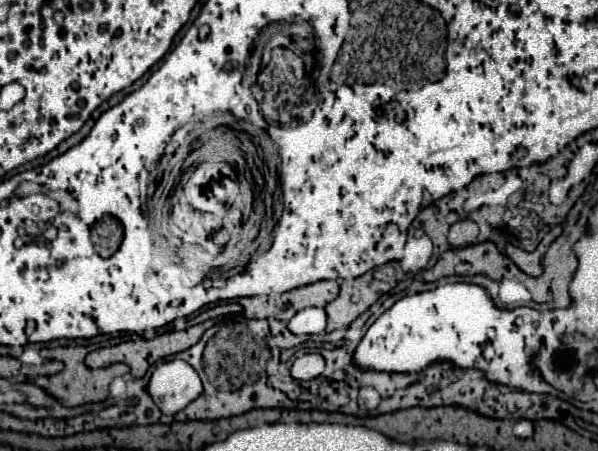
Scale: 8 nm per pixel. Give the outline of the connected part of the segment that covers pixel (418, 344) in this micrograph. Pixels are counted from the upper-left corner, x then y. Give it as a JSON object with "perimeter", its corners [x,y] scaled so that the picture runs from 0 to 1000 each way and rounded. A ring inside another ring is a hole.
{"perimeter":[[[789,627],[736,632],[722,645],[679,654],[666,663],[649,690],[642,690],[629,707],[629,716],[622,716],[622,725],[612,734],[602,765],[595,769],[592,805],[599,814],[609,818],[619,814],[625,823],[689,827],[709,818],[722,800],[756,800],[773,818],[779,814],[806,818],[819,845],[829,845],[836,854],[883,867],[883,845],[870,849],[870,836],[856,818],[856,805],[836,805],[829,787],[816,792],[809,783],[813,769],[829,778],[836,761],[849,761],[849,769],[876,761],[876,712],[863,712],[863,725],[856,725],[860,716],[856,707],[860,707],[856,690],[829,681],[829,672],[819,663],[819,650],[803,632]],[[766,681],[776,685],[769,703]]]}

